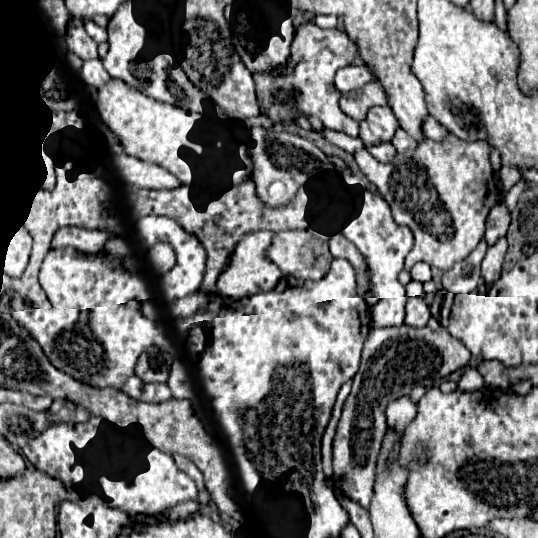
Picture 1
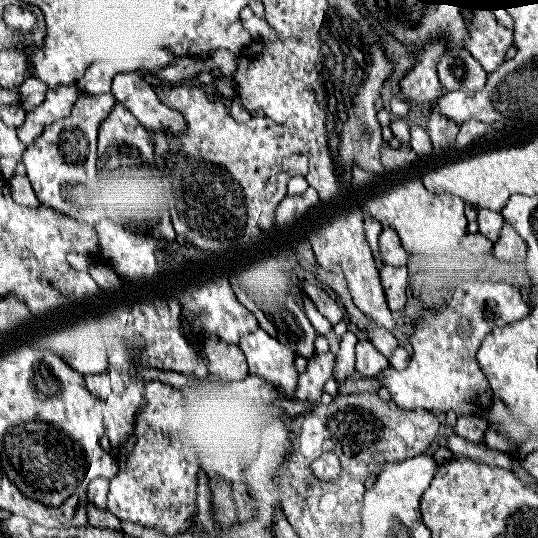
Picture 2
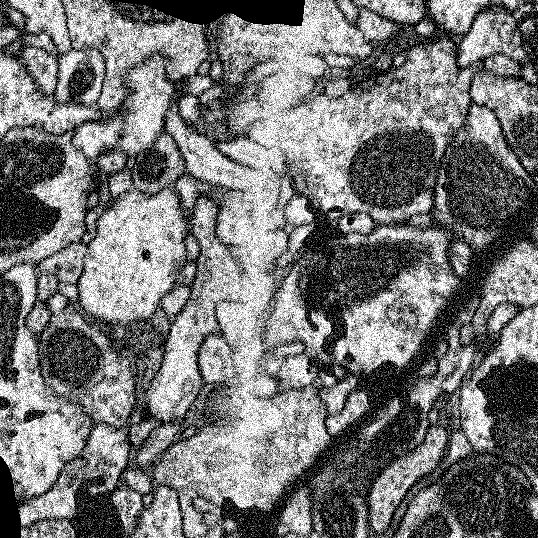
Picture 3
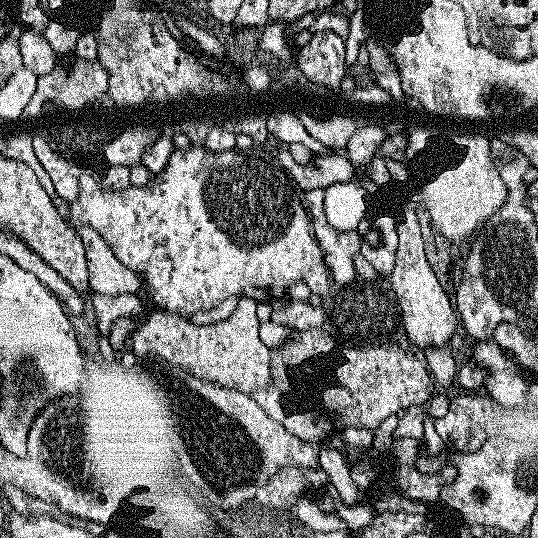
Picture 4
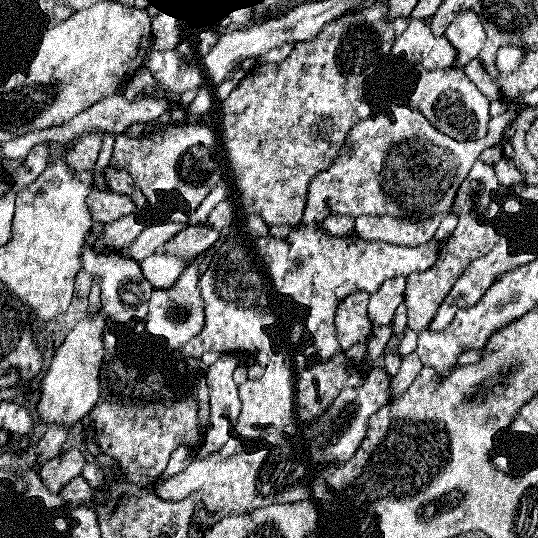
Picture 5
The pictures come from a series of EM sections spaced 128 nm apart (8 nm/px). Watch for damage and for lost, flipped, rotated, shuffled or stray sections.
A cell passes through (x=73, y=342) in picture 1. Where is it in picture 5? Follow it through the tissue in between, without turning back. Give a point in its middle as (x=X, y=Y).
(x=509, y=299)

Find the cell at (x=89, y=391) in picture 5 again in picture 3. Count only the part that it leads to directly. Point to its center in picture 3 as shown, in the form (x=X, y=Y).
(x=176, y=387)

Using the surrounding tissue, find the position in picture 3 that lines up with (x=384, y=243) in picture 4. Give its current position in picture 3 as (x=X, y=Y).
(x=206, y=346)

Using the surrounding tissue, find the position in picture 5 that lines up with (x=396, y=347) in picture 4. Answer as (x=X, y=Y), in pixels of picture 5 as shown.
(x=112, y=398)

